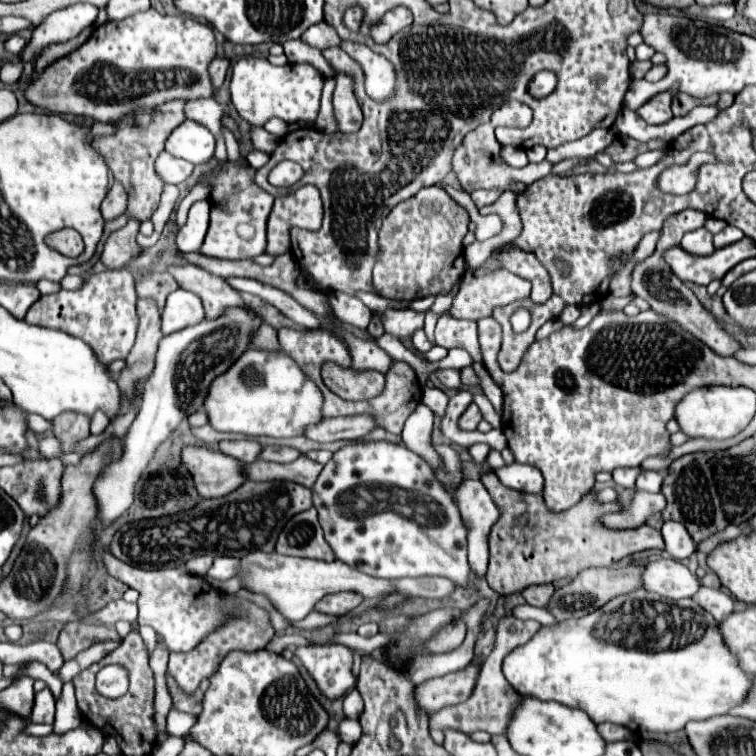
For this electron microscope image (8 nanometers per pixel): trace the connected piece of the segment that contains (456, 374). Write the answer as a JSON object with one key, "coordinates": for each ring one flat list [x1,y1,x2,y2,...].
{"coordinates":[[454,368,438,370,438,372,436,372,436,378,438,378,438,382,442,384,442,388,446,388,446,390,460,390,460,388,462,388,460,370,454,370]]}

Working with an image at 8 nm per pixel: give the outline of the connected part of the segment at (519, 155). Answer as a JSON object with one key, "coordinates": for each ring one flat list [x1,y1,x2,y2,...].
{"coordinates":[[503,146,500,156,508,165,515,168,523,168,529,163,524,148]]}

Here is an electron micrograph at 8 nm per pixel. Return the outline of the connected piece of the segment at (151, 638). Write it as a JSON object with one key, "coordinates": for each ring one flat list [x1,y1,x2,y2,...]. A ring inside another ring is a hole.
{"coordinates":[[140,626,139,633,142,636,149,652,149,656,153,652,156,645,156,633,155,631,148,626]]}

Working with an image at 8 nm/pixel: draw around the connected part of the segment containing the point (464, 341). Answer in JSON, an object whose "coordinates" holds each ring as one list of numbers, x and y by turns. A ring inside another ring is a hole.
{"coordinates":[[442,314,436,324,436,344,442,348,464,348,474,362,480,362,480,346,476,322,458,320,450,314]]}

